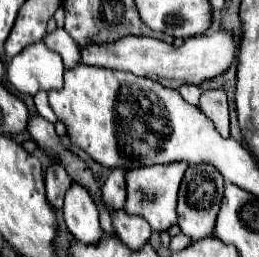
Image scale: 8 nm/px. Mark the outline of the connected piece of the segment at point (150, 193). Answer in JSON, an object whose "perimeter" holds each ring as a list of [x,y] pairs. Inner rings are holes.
{"perimeter":[[[173,162],[165,166],[145,166],[137,170],[127,170],[127,204],[125,212],[137,214],[149,222],[149,226],[157,232],[169,230],[169,226],[177,224],[177,190],[181,178],[185,174],[187,162]]]}

